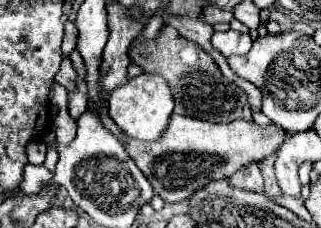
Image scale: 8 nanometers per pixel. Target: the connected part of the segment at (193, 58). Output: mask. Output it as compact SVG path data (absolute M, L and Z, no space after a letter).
M162 27L156 41L144 41L138 47L132 47L128 55L132 63L144 69L144 73L156 73L168 79L168 85L172 87L172 95L176 99L174 113L212 123L230 123L236 119L252 121L246 93L220 73L214 59L206 51L202 51L196 43L184 39L174 27Z

